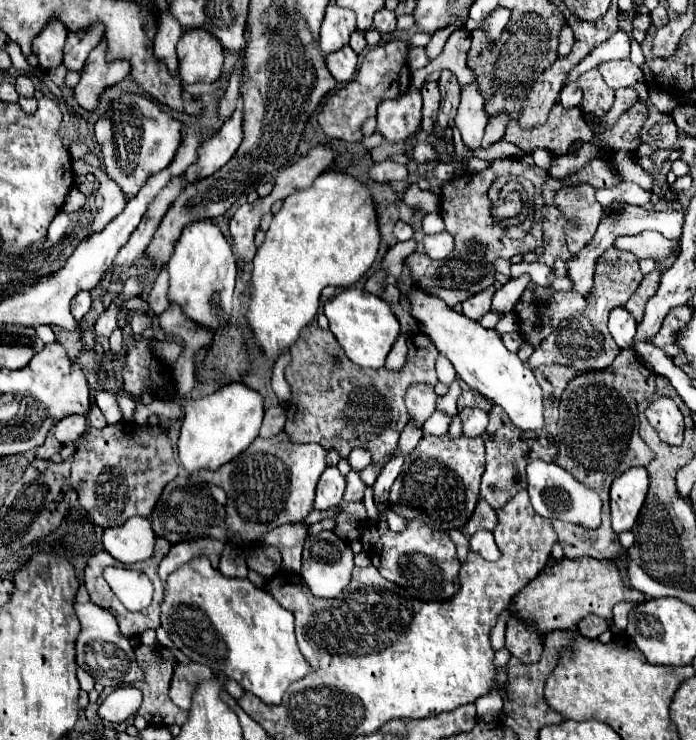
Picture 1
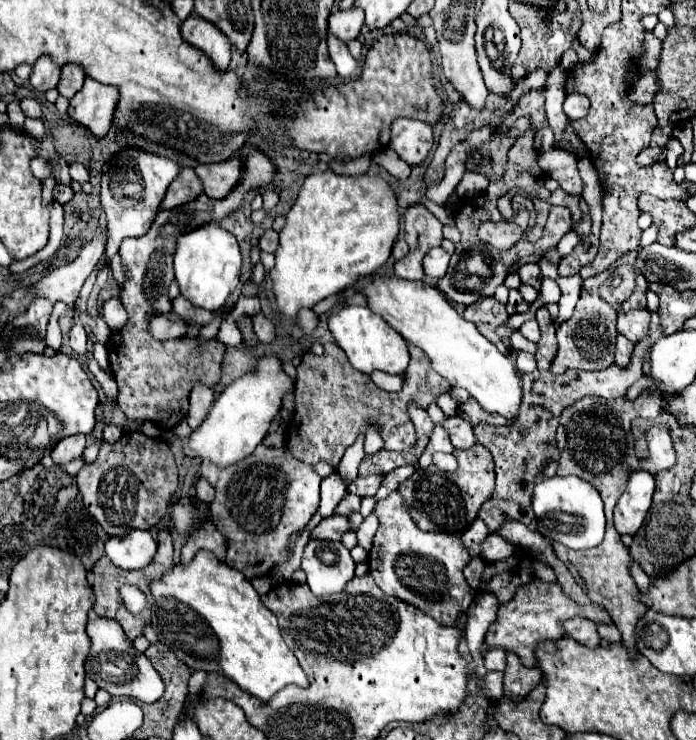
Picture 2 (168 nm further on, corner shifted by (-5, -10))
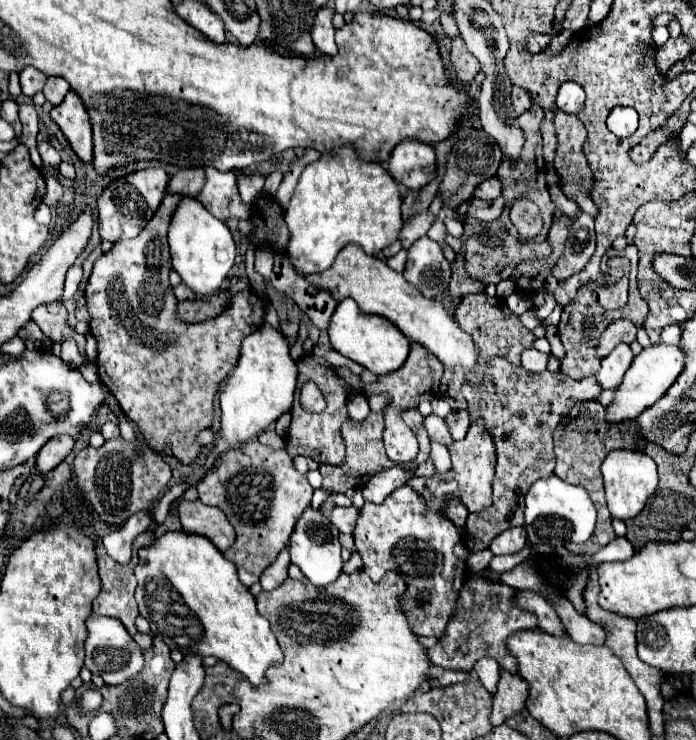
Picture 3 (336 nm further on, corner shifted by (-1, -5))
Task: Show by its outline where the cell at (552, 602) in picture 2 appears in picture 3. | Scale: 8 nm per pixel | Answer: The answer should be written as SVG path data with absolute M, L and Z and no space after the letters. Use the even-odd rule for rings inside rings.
M471 572L461 594L459 594L457 608L455 608L455 618L461 620L459 624L463 626L463 630L459 632L459 638L457 638L451 634L451 628L447 628L447 632L439 640L441 648L429 650L431 662L435 666L447 668L447 670L449 668L451 670L471 670L479 658L491 656L499 662L501 668L515 674L517 672L517 660L513 660L513 654L509 654L509 650L507 650L507 638L519 630L537 628L537 616L529 614L525 610L519 610L519 606L513 602L517 592L519 592L517 588L487 582L481 576Z

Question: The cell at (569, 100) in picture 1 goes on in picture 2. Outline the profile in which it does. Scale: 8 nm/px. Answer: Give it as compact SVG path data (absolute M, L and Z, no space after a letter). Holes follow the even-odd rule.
M571 93L571 95L567 95L567 99L565 99L563 111L565 111L565 115L567 115L571 121L581 119L581 117L589 111L589 99L587 99L585 95L581 95L581 93Z

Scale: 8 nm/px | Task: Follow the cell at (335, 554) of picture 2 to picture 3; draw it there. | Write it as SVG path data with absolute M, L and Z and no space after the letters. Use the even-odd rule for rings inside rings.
M313 508L305 510L305 514L299 518L299 522L291 534L291 544L289 544L291 562L301 568L301 572L307 576L307 580L313 586L319 586L319 588L327 586L327 584L335 582L339 578L339 574L343 572L341 544L339 544L337 534L339 534L337 528L331 526L327 516L319 510L313 510Z

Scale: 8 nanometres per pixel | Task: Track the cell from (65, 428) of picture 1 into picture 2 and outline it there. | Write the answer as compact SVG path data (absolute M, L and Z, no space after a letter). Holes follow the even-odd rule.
M73 435L73 437L61 439L61 443L57 443L55 449L51 451L51 459L55 461L55 465L67 465L69 461L83 455L85 441L87 441L85 435Z

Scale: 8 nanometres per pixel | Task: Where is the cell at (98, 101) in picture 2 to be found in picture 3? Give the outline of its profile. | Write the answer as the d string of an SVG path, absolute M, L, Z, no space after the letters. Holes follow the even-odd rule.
M73 90L67 92L63 102L51 110L51 118L59 124L65 138L71 142L71 148L83 162L93 160L93 128L89 122L89 114L79 94Z

